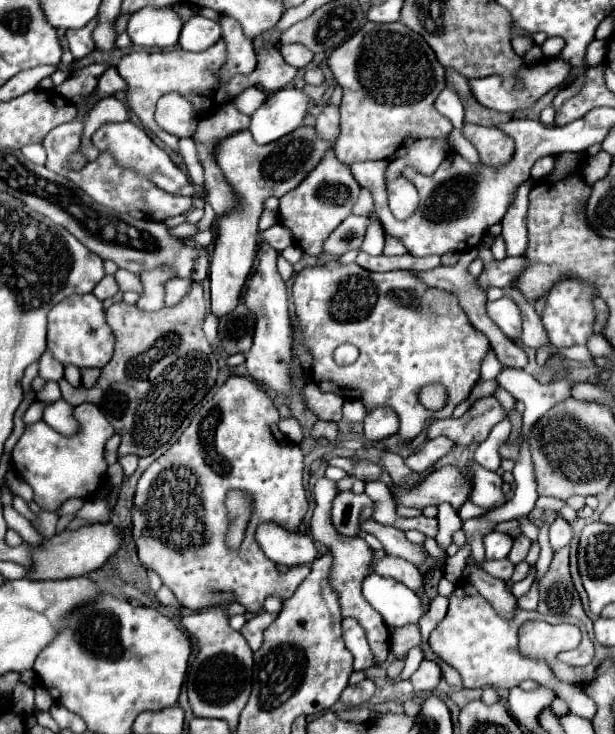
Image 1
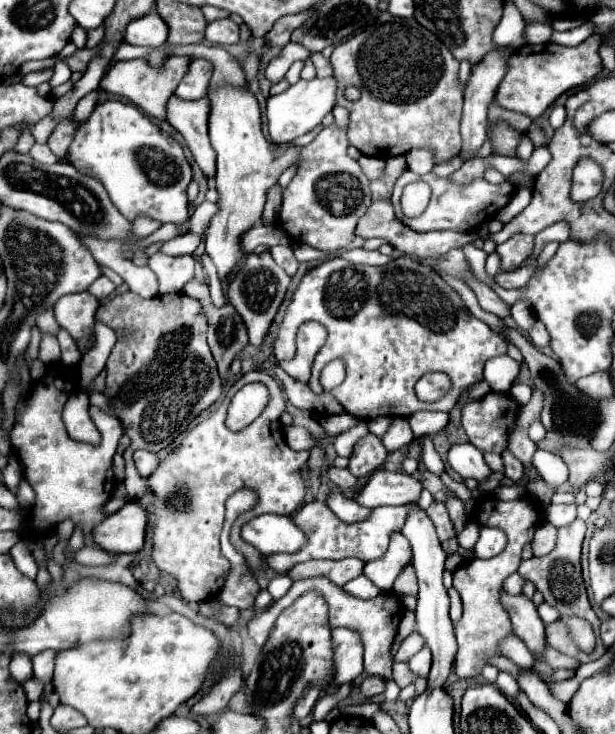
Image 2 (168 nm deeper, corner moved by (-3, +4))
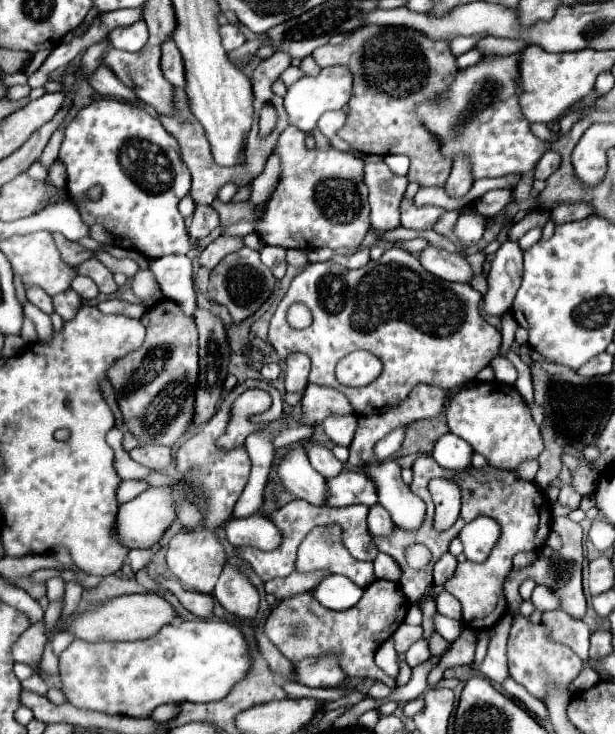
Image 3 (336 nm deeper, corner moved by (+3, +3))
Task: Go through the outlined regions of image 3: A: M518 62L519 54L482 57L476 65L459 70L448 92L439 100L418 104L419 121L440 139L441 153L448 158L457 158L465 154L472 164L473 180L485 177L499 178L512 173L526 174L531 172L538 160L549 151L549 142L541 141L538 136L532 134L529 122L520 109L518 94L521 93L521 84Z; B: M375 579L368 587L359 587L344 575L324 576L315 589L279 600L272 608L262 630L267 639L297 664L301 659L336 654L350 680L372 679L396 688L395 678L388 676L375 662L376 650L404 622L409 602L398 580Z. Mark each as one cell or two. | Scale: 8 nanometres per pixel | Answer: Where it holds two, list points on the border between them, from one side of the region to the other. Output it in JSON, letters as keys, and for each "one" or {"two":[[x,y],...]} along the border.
{"A":"one","B":{"two":[[364,588],[359,600],[353,606],[343,609],[325,607],[312,594],[313,590]]}}

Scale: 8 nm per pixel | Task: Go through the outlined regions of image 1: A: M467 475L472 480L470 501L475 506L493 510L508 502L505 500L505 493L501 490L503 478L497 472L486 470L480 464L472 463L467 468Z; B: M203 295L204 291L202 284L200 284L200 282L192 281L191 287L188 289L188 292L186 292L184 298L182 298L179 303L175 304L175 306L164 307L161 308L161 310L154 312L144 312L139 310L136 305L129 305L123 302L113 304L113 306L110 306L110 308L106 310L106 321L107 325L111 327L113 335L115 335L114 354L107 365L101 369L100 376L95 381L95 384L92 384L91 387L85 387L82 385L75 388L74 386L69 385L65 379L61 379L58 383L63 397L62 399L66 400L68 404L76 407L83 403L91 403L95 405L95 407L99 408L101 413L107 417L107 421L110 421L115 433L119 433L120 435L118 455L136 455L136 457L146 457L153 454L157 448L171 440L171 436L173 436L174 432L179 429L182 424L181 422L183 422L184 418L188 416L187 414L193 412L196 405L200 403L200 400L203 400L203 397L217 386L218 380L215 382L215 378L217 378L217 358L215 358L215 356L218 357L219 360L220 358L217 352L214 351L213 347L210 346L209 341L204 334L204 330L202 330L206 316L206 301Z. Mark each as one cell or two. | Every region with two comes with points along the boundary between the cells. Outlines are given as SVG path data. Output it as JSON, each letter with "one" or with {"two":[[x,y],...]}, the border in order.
{"A":"one","B":"one"}

